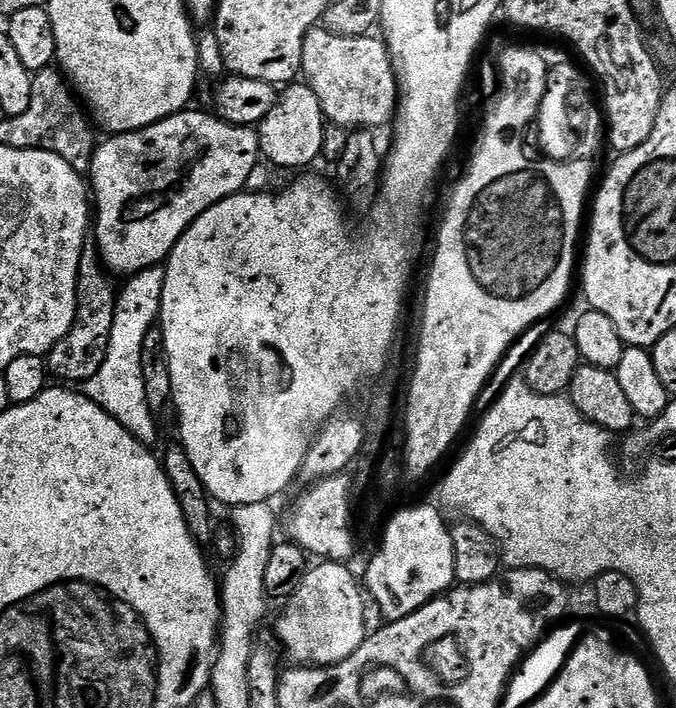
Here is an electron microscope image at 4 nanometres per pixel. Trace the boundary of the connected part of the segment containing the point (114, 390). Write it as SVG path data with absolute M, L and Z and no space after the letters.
M153 266L136 272L123 281L116 293L116 309L114 310L114 330L110 334L110 342L106 350L106 358L102 362L98 374L85 380L82 391L90 402L102 406L106 414L122 422L125 430L145 446L152 446L156 440L157 413L150 410L150 402L146 402L146 382L142 378L142 348L146 342L146 334L157 327L162 306L162 286L166 286L164 268Z

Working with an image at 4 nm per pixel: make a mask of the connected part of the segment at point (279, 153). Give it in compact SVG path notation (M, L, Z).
M304 82L287 85L277 95L276 104L270 114L266 114L266 118L262 118L258 125L261 157L276 168L304 168L315 160L319 161L325 123L318 94L314 94L314 90Z

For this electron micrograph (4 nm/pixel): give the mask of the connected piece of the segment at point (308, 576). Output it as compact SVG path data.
M317 563L309 567L301 584L283 606L284 613L274 625L274 631L283 651L296 666L327 666L340 664L369 635L363 624L363 608L366 601L361 585L352 577L347 563Z

